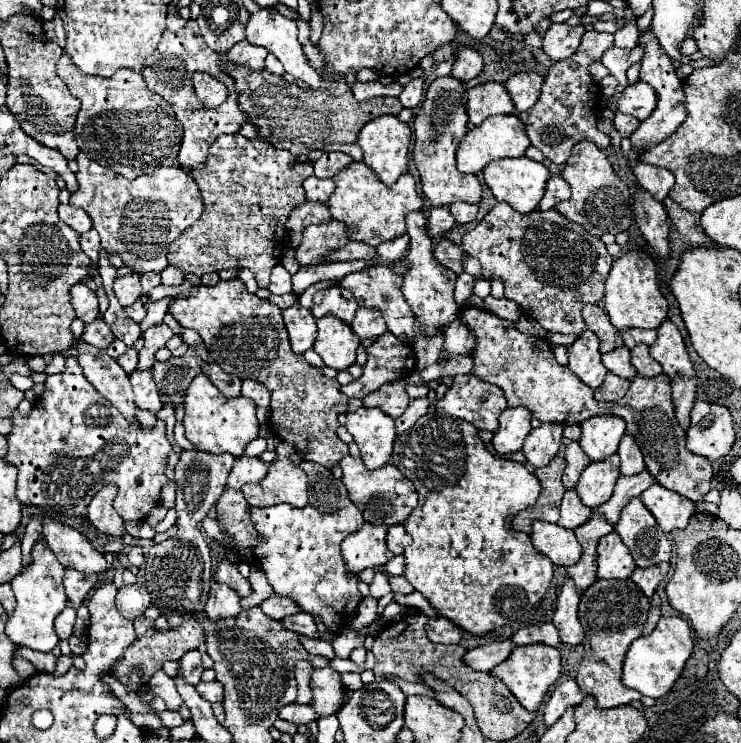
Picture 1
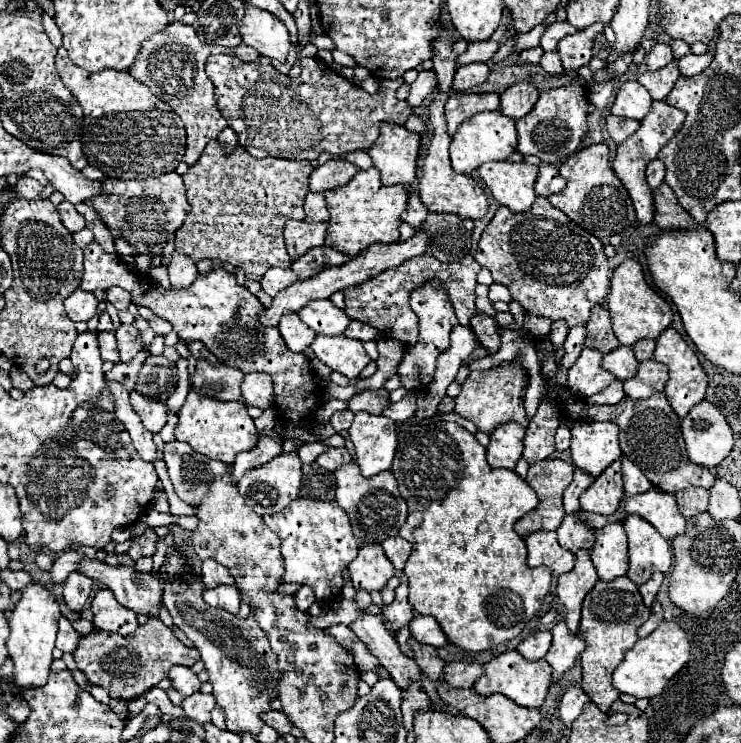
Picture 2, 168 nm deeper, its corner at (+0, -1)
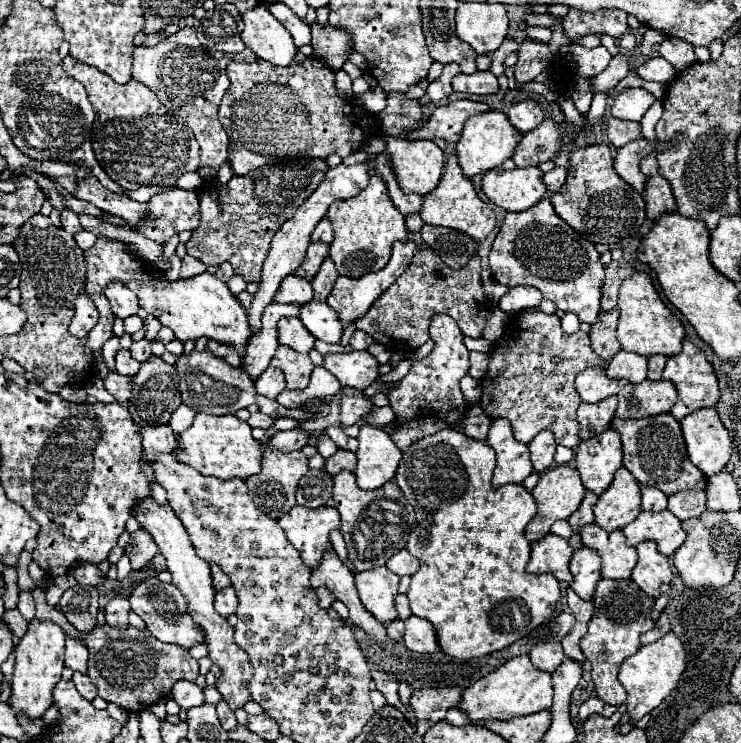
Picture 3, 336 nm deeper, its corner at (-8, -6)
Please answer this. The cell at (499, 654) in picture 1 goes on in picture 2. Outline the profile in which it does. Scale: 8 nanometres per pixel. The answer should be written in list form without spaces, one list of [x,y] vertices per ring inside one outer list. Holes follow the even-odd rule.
[[[448,663],[444,665],[442,679],[454,689],[470,689],[476,677],[480,677],[482,665],[480,663]]]

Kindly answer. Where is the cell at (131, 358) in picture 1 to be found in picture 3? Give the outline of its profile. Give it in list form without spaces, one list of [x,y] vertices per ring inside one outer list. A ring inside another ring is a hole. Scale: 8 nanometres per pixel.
[[[146,338],[132,342],[132,346],[130,346],[130,354],[132,354],[132,358],[138,360],[138,362],[144,362],[144,360],[152,354],[152,352],[150,352],[150,346],[152,346],[152,342],[146,340]]]

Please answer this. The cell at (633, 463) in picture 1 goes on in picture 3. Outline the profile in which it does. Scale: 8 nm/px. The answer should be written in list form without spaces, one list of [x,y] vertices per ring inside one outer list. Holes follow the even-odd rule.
[[[640,486],[642,490],[642,510],[660,512],[668,504],[668,496],[662,490],[656,490],[654,486]]]

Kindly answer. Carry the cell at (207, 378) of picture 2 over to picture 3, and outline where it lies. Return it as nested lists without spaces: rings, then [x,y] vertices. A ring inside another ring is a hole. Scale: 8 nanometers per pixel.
[[[208,350],[204,352],[192,352],[190,356],[178,356],[176,370],[180,374],[180,392],[184,404],[194,408],[196,412],[206,412],[214,416],[222,414],[234,414],[240,408],[248,408],[250,404],[257,404],[259,410],[276,420],[281,417],[306,418],[307,414],[301,408],[287,409],[276,401],[256,394],[252,378],[242,368],[228,366],[222,358],[216,358]]]

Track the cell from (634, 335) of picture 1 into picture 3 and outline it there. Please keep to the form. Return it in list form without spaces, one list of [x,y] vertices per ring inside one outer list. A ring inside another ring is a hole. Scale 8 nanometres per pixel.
[[[654,354],[648,358],[648,378],[650,380],[660,380],[664,364],[668,358],[664,358],[664,354]]]

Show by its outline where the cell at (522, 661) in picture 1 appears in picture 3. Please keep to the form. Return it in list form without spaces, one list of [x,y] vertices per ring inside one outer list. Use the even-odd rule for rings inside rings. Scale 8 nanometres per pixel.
[[[516,656],[498,666],[496,670],[492,670],[488,676],[468,686],[462,692],[462,702],[458,708],[466,710],[470,714],[472,724],[476,724],[488,718],[508,720],[514,716],[536,714],[540,710],[548,710],[550,706],[552,706],[552,674],[534,668],[528,656]]]

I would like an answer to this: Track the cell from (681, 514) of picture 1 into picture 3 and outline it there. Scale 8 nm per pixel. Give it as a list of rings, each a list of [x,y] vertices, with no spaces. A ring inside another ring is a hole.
[[[642,510],[636,516],[636,520],[632,520],[624,528],[624,536],[630,546],[636,546],[644,540],[656,540],[658,550],[666,556],[672,556],[686,542],[682,520],[678,520],[670,510],[662,510],[662,512]]]

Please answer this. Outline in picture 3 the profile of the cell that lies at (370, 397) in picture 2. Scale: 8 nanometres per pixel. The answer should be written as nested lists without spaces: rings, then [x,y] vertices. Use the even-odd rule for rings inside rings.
[[[346,388],[344,396],[342,396],[342,408],[340,408],[340,422],[342,422],[342,426],[356,424],[362,416],[370,414],[372,408],[374,408],[374,404],[370,402],[370,398],[364,396],[362,390]]]

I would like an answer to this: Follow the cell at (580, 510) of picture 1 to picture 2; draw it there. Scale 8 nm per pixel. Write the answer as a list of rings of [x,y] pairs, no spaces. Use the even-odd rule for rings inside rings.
[[[570,513],[564,517],[562,525],[558,527],[556,531],[558,535],[558,543],[576,553],[580,549],[586,549],[586,551],[592,551],[592,545],[594,545],[594,533],[588,525],[584,525],[582,521],[576,519],[576,513]]]

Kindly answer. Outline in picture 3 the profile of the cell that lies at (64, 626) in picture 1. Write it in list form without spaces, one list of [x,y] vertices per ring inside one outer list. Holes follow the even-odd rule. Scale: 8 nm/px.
[[[66,638],[64,664],[70,666],[74,672],[86,674],[86,662],[88,662],[88,648],[82,642],[78,642],[76,638]]]

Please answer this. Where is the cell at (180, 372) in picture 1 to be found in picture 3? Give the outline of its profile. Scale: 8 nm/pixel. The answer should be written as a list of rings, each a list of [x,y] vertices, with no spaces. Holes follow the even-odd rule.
[[[150,356],[142,366],[140,372],[134,376],[134,390],[130,398],[130,416],[136,424],[148,426],[148,424],[166,424],[170,420],[170,414],[182,404],[180,396],[180,376],[178,370],[170,364],[166,364],[160,356]]]

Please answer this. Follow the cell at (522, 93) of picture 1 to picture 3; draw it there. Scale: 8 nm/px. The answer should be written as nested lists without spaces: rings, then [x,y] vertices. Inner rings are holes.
[[[530,98],[522,100],[522,102],[516,102],[510,110],[508,110],[508,118],[512,122],[512,126],[518,130],[518,132],[528,132],[532,128],[536,128],[542,120],[544,120],[544,112],[542,112],[542,106]]]

